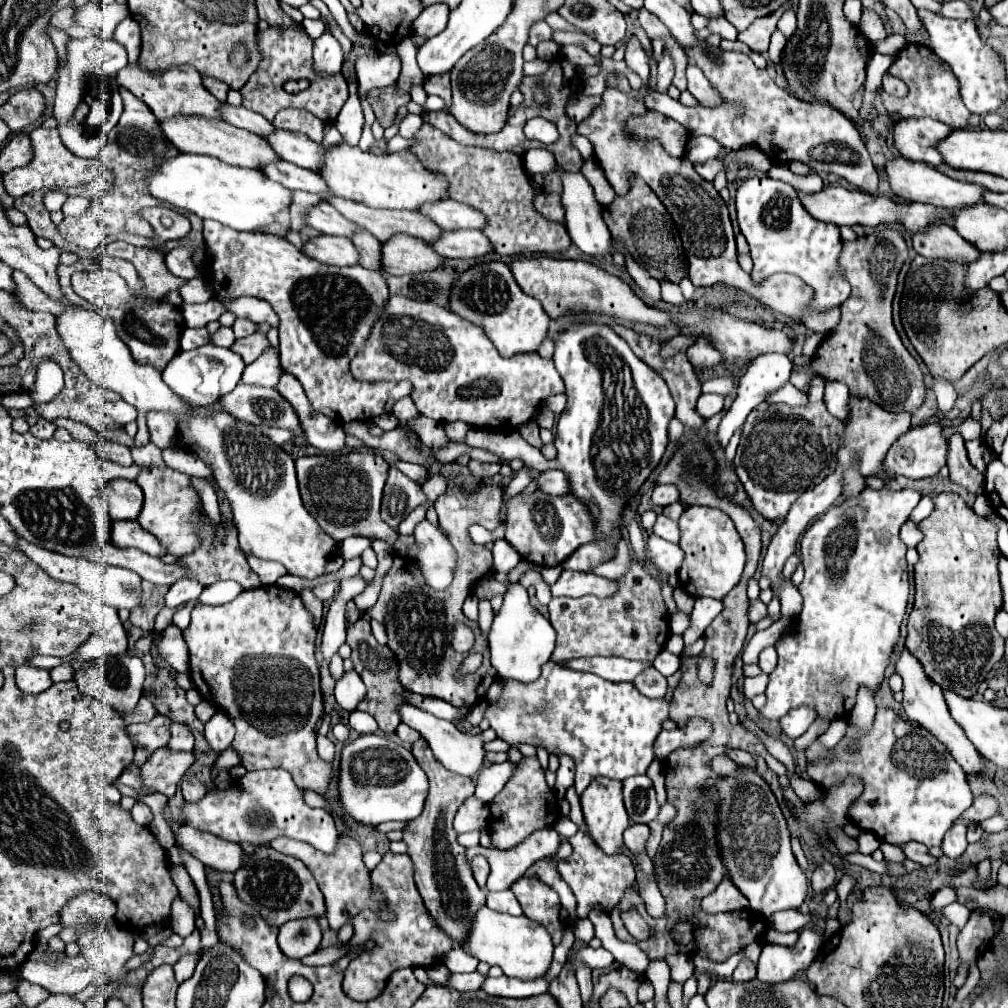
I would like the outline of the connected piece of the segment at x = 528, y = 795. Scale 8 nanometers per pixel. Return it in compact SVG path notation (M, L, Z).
M523 757L517 763L513 777L505 783L503 791L491 801L491 843L497 849L511 849L519 845L535 829L549 825L551 811L555 807L555 793L545 783L543 769L537 757Z

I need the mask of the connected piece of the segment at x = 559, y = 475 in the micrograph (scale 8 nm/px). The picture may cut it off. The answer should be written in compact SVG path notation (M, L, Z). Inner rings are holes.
M543 471L537 477L537 491L547 495L563 495L567 493L567 479L563 477L563 471Z

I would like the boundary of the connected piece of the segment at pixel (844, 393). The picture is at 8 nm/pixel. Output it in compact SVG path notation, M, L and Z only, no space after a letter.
M825 383L825 405L829 413L841 421L849 417L849 389L843 383Z

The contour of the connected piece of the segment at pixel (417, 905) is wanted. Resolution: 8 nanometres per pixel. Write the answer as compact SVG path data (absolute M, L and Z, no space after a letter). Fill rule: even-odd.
M387 853L383 861L373 869L373 883L383 891L387 899L387 909L397 913L397 919L391 923L379 921L377 913L371 909L365 909L365 913L357 915L357 933L349 941L349 949L355 945L361 945L369 939L377 941L377 947L371 951L361 951L359 957L355 957L349 967L345 969L345 979L343 979L343 991L355 999L355 1001L369 1001L375 999L387 983L387 977L401 967L429 967L435 963L441 963L443 955L451 949L451 939L445 937L433 925L431 915L427 913L423 899L415 887L413 881L413 861L409 855L395 855Z

